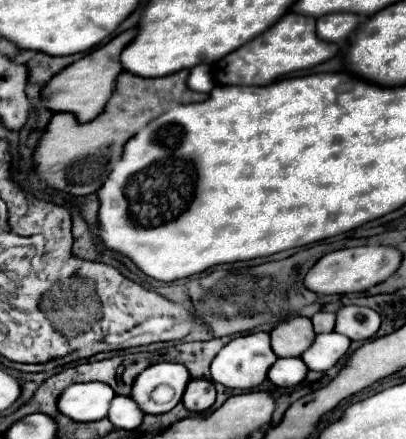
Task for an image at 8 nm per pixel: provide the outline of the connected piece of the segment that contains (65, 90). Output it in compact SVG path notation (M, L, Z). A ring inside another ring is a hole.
M129 29L125 33L115 35L105 45L97 47L89 55L81 57L79 61L71 63L63 71L59 71L55 77L51 77L45 83L45 87L41 89L41 97L45 99L45 107L53 113L73 113L79 123L93 121L101 113L101 107L105 107L105 101L111 97L115 77L121 73L119 55L125 49L125 45L131 41L131 37L135 37L135 29Z

